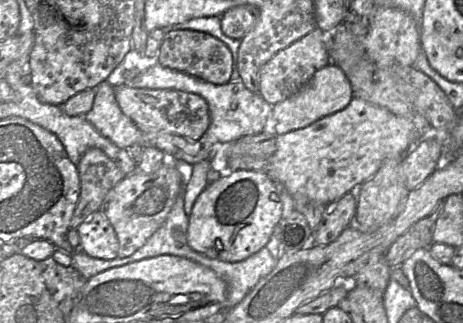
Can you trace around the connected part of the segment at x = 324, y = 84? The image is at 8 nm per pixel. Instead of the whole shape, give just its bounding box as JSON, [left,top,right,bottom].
[266,63,353,136]

